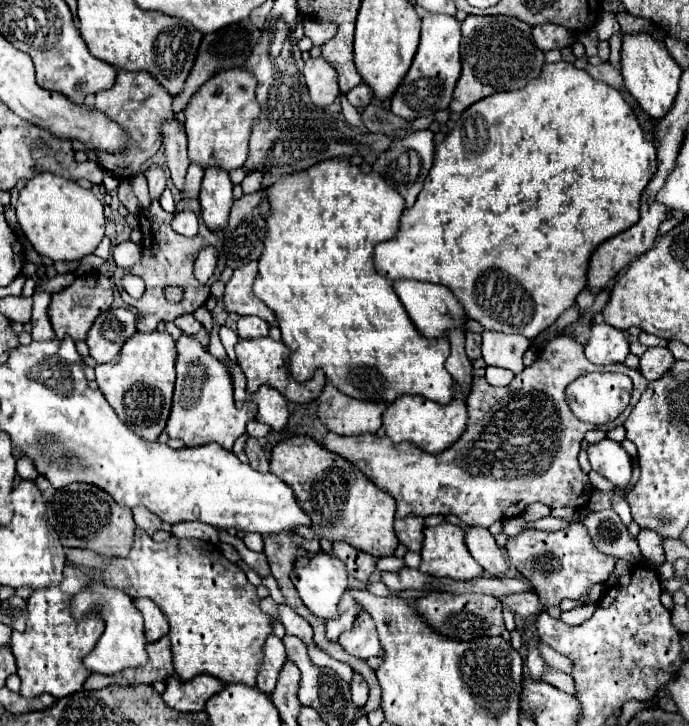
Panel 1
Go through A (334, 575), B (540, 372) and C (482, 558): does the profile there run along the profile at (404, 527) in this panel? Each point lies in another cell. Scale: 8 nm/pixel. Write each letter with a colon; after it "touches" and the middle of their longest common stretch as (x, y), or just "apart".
A: apart
B: touches (410, 515)
C: apart

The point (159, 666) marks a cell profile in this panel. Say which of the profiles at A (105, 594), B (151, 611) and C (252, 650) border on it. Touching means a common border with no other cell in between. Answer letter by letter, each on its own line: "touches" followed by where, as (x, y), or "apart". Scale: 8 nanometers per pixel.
A: touches (140, 665)
B: touches (157, 639)
C: touches (171, 655)

